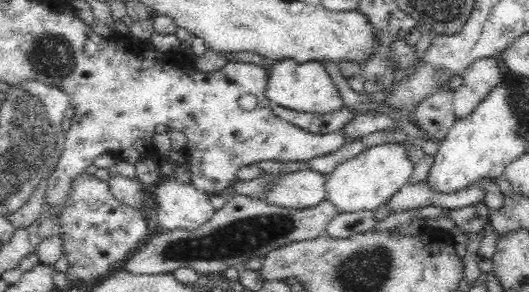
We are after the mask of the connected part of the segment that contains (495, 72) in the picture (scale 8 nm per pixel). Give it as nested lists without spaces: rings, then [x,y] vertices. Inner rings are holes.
[[[497,57],[476,60],[466,68],[462,84],[454,92],[453,112],[457,119],[469,116],[500,83]]]

